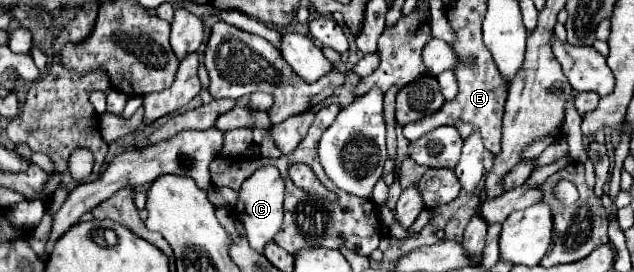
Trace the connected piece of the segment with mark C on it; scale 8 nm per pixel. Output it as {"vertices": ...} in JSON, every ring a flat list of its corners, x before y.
{"vertices":[[263,166,263,168,255,170,243,182,243,186,239,190,239,202,237,202,235,216,239,218,239,222,243,222,251,248,259,250,259,254,263,254,263,248,267,246,267,242,271,242,273,236,281,228,283,194,285,194,285,184,283,184,283,178,281,178,281,174,279,174,279,170,275,166]]}

